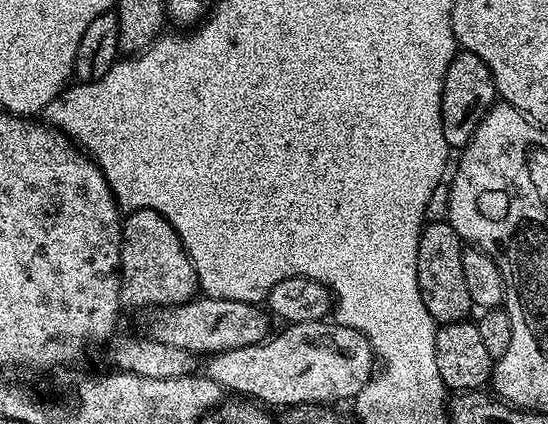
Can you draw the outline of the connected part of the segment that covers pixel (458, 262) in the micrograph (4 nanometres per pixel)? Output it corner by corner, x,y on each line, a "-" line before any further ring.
446,219
424,223
417,250
417,282
421,298
425,302
425,310
429,310
436,325
452,324
458,320
468,319
471,314
469,312
473,310
463,269
464,247
464,240

